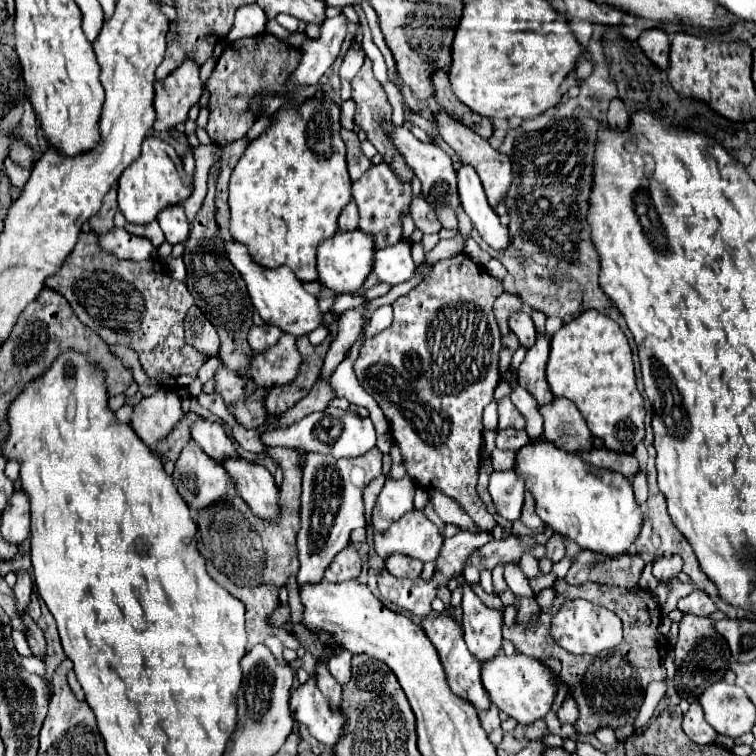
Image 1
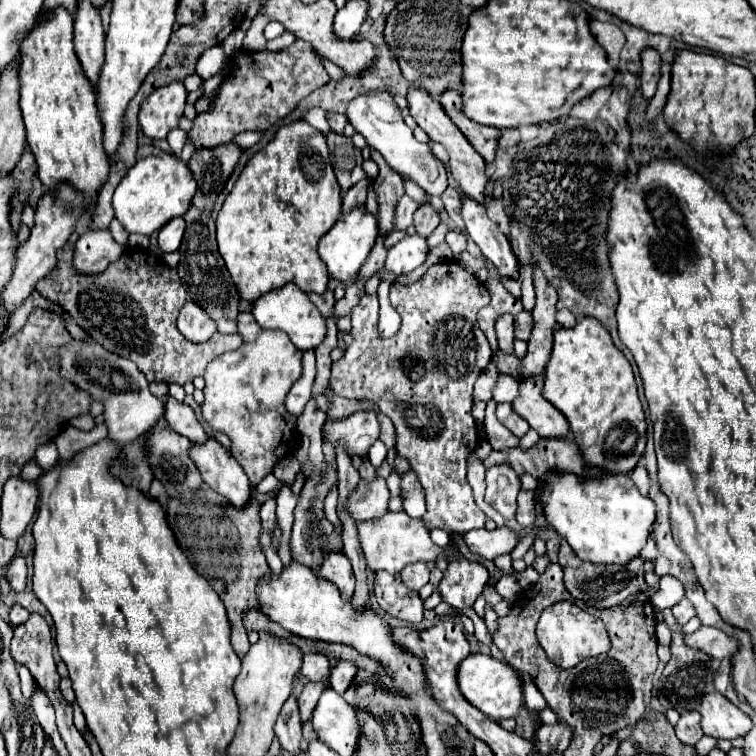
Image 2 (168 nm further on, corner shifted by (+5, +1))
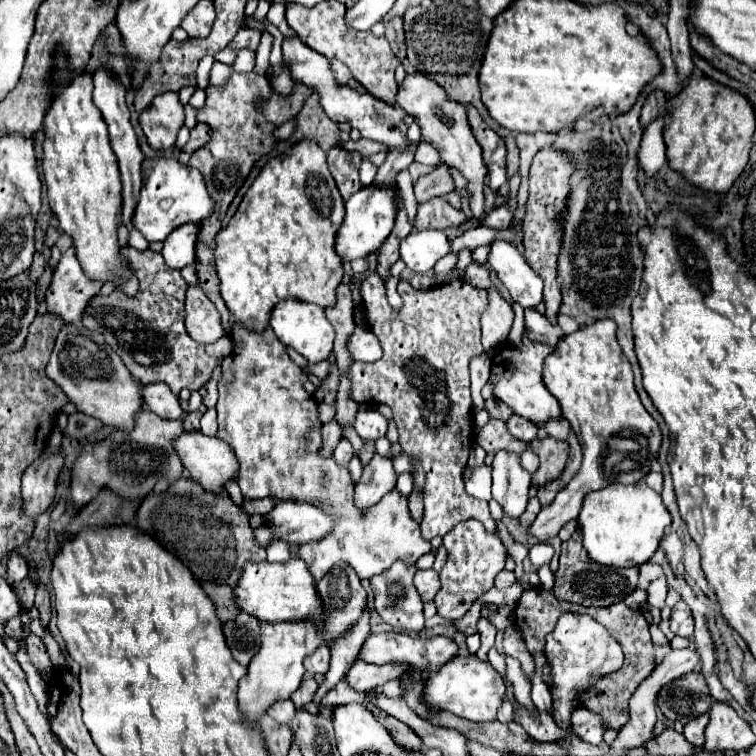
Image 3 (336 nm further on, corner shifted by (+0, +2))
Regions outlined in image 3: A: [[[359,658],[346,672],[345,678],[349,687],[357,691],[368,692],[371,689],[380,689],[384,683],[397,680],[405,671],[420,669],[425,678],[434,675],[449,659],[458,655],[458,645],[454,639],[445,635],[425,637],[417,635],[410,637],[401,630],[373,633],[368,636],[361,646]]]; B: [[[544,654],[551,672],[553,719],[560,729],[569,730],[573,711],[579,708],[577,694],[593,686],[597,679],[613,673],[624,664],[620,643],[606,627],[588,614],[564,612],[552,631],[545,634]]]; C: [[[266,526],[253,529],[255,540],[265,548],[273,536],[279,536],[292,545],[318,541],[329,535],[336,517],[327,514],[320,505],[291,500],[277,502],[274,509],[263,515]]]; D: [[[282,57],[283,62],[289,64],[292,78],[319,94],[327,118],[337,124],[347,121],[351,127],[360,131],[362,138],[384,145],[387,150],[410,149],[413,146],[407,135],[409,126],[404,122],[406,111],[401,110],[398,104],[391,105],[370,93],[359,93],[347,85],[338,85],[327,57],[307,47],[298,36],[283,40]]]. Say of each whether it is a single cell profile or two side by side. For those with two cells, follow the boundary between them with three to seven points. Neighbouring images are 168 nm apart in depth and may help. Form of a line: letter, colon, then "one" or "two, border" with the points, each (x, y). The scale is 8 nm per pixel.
A: two, border (359, 658), (375, 664), (393, 661), (403, 662), (409, 668)
B: one
C: one
D: one

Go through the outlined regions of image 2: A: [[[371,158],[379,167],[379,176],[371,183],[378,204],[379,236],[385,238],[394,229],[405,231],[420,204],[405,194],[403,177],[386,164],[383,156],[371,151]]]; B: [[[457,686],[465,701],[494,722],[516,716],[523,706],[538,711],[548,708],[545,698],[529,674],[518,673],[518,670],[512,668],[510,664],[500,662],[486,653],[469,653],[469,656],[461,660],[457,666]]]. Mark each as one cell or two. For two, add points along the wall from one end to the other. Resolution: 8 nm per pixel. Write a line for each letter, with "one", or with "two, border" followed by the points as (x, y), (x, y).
A: two, border (404, 193), (394, 207), (394, 228)
B: two, border (519, 673), (522, 703), (524, 705)

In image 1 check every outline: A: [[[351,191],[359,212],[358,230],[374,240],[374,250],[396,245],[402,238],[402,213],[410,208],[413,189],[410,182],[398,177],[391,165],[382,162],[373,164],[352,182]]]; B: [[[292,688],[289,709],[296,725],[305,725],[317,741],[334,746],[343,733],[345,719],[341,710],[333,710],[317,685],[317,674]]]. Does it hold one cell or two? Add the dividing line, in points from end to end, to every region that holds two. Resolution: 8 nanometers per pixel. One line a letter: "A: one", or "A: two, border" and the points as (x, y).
A: one
B: one

